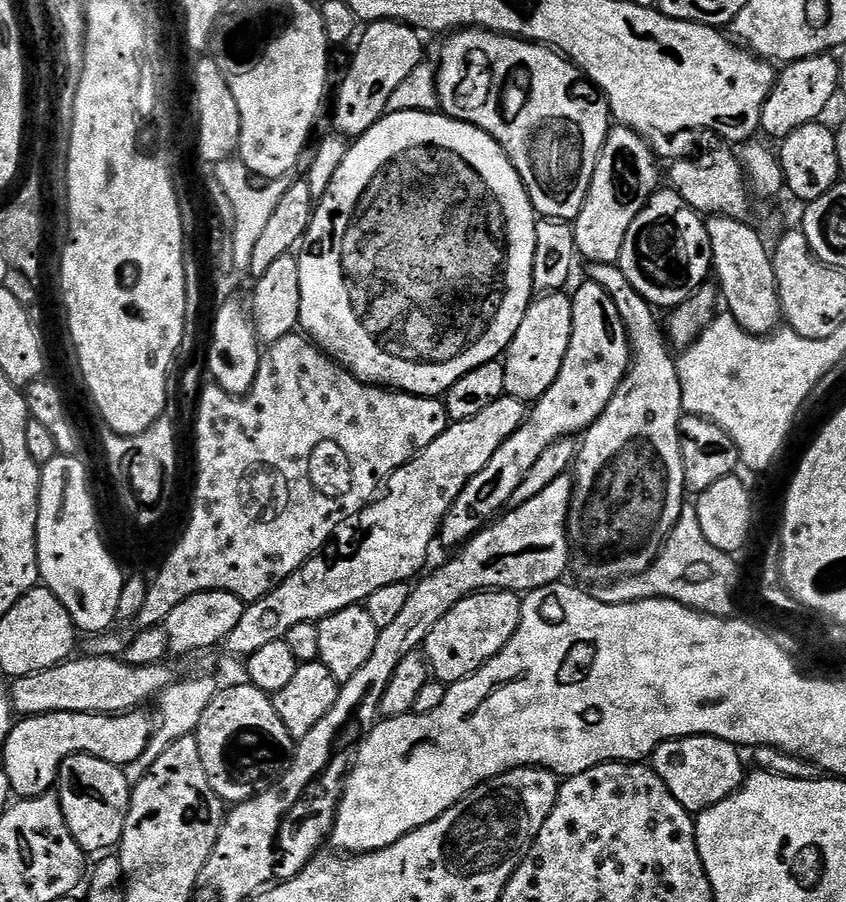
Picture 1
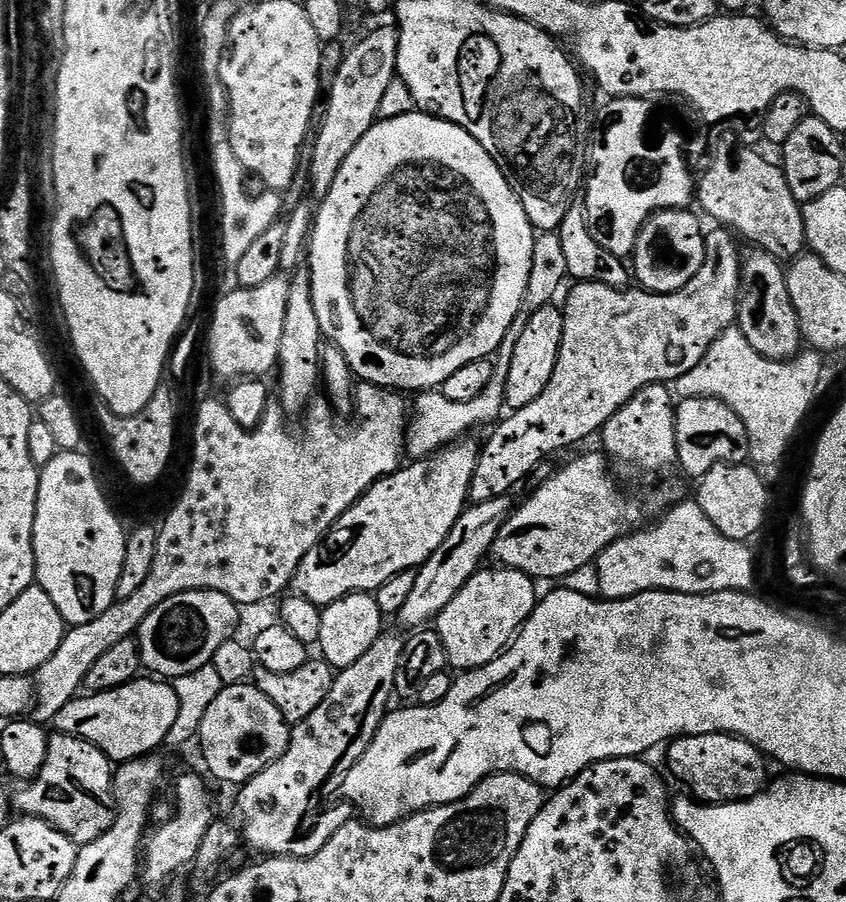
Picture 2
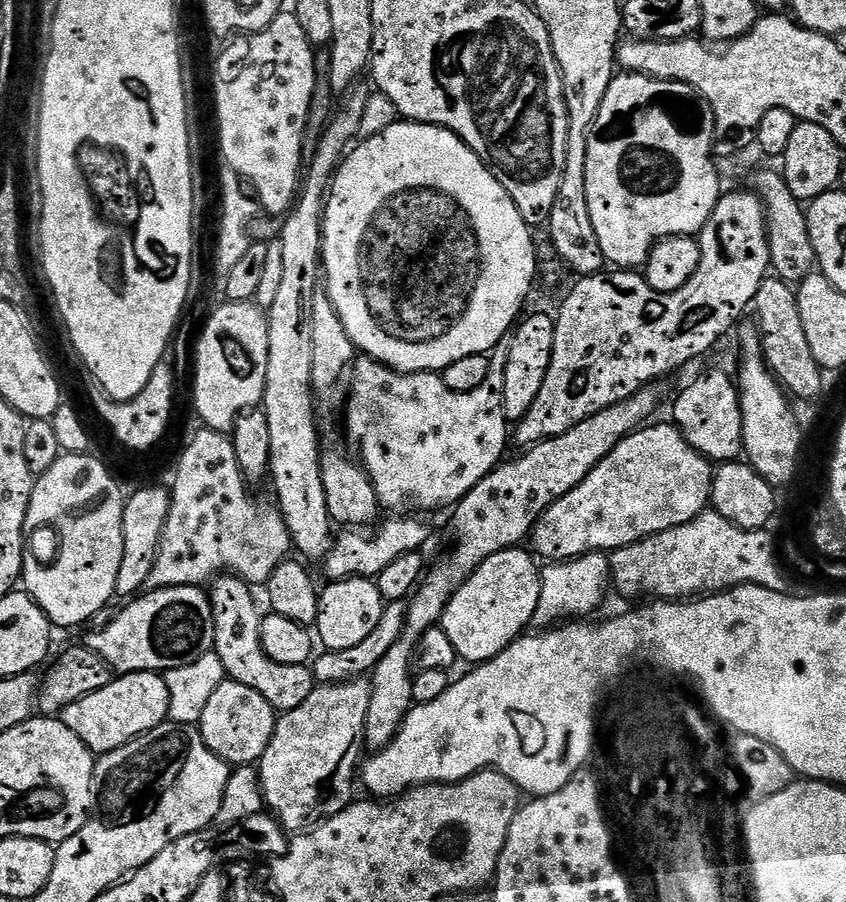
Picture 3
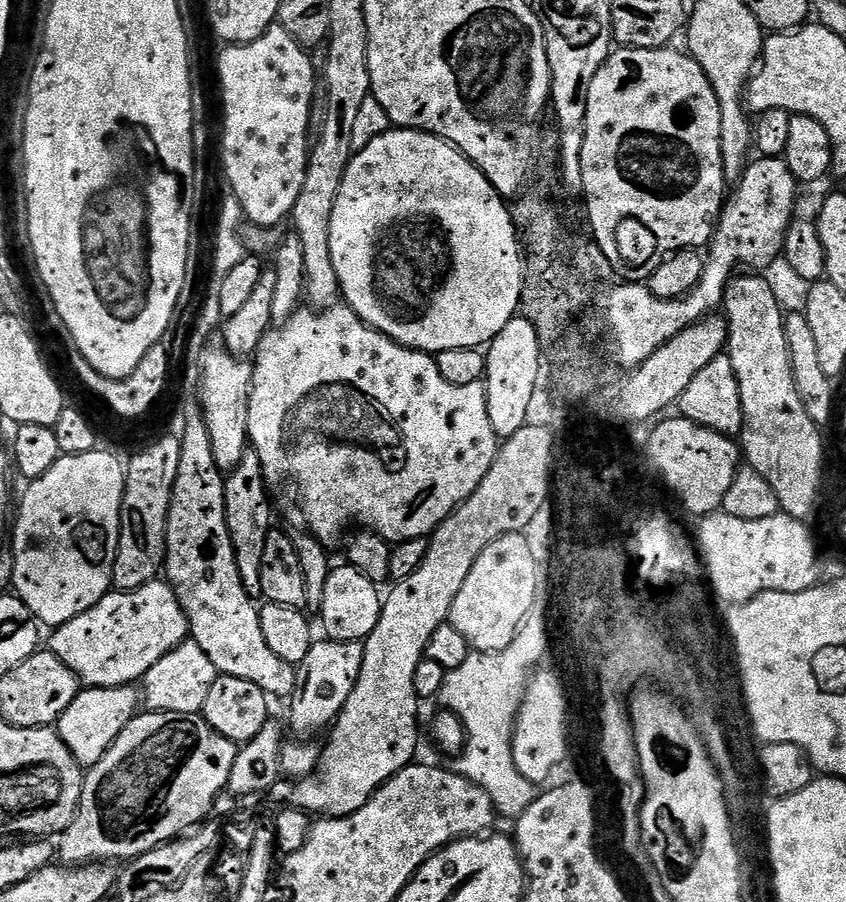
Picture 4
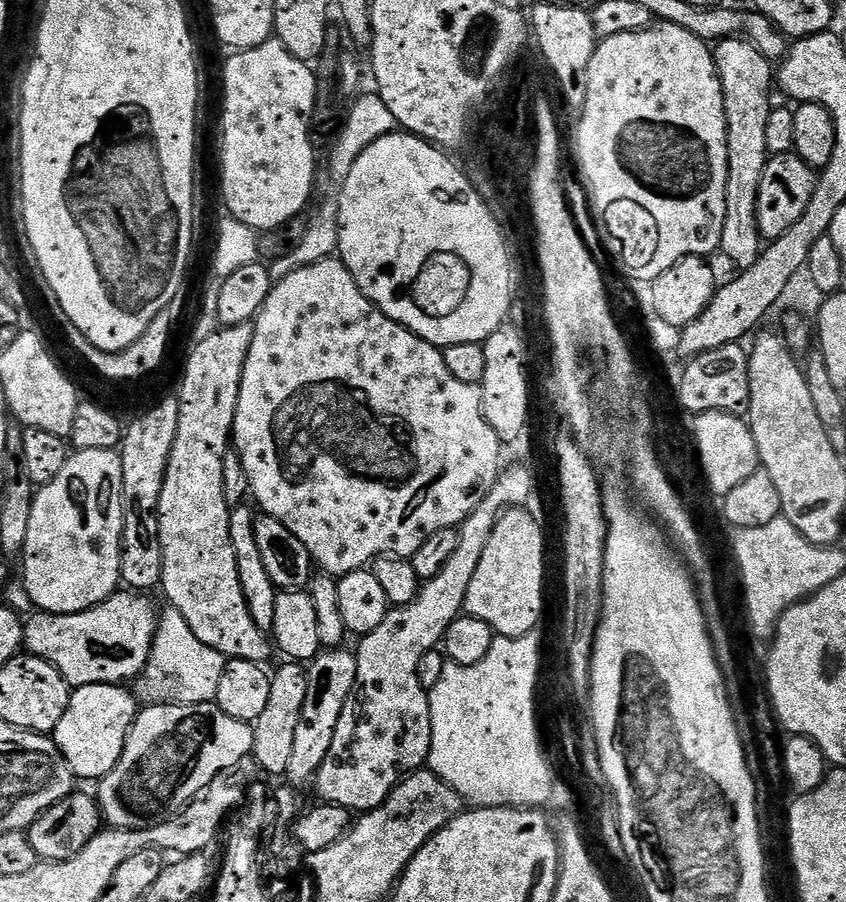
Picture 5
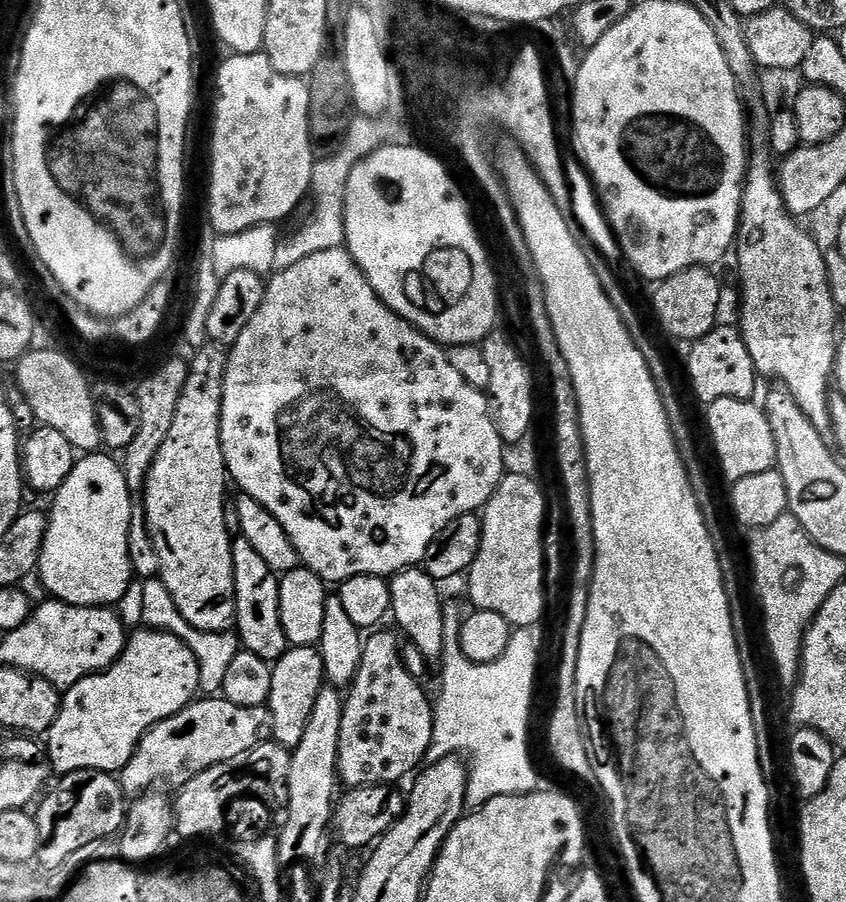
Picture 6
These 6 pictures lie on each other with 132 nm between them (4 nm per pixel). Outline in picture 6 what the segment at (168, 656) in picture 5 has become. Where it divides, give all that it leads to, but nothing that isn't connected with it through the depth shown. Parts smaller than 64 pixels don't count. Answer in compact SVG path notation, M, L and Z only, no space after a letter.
M159 577L145 580L141 583L142 594L140 596L141 623L155 631L169 632L179 637L181 641L191 650L199 662L199 680L201 691L208 696L217 695L224 687L226 671L229 670L231 662L241 651L242 645L239 637L231 632L202 632L192 627L178 610L164 581Z

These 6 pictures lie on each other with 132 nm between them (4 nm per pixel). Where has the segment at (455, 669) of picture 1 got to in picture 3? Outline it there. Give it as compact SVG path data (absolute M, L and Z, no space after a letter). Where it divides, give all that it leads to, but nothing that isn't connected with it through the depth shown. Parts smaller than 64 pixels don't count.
M520 546L507 548L486 558L474 570L472 577L450 598L446 610L440 616L438 626L444 631L446 638L450 638L461 661L469 660L469 665L475 666L483 664L486 660L493 660L503 648L510 647L531 625L532 615L538 606L542 568L537 557L531 551L523 552L524 550Z

